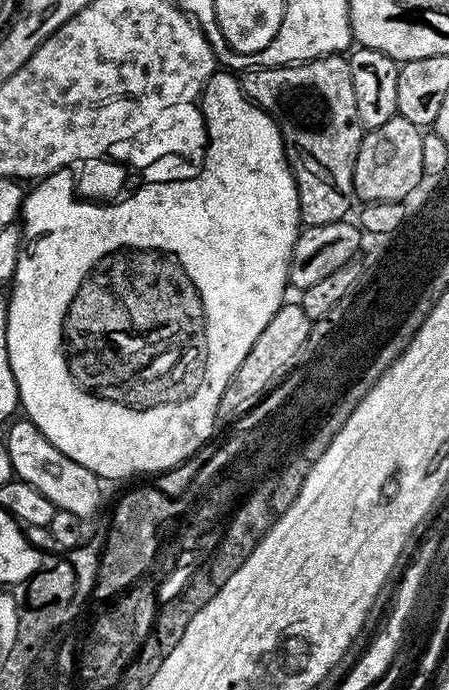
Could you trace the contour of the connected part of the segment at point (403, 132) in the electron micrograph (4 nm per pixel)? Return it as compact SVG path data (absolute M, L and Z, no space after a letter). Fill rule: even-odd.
M400 115L390 117L382 126L365 131L358 158L354 162L354 196L364 204L407 201L407 196L425 179L422 170L422 142L425 133Z

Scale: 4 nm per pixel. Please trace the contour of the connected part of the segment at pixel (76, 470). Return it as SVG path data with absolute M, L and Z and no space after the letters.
M16 418L7 425L6 439L10 450L10 462L17 480L24 480L34 490L46 494L56 508L70 510L70 514L78 514L83 518L90 518L100 504L101 481L86 466L66 458L62 450L55 448L38 426L34 426L27 418Z

